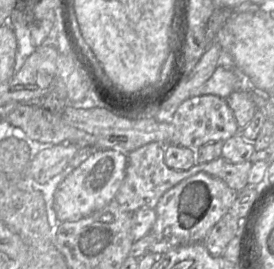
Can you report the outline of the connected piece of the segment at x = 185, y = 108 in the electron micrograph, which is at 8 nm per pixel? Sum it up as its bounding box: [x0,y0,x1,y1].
[171,95,240,149]

